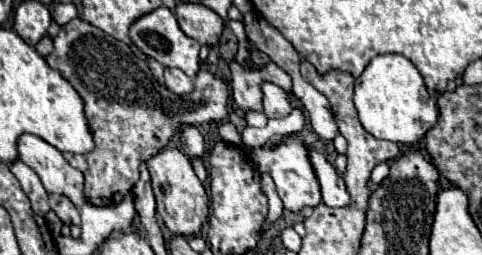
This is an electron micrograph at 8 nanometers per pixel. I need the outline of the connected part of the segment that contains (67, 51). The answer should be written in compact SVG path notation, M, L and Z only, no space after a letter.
M79 17L63 25L53 43L55 49L45 61L81 95L95 141L95 149L89 153L63 153L85 175L85 199L91 205L121 203L139 181L139 165L153 153L165 149L183 125L199 125L227 117L227 87L207 71L199 71L195 89L179 97L153 77L147 61L139 59L127 43L117 41Z

